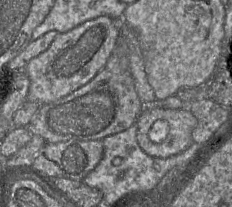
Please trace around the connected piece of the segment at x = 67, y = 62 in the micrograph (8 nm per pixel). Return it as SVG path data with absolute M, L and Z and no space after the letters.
M109 16L87 20L59 33L49 48L32 58L24 68L30 80L27 101L39 105L57 101L87 84L104 67L116 46L121 21Z

